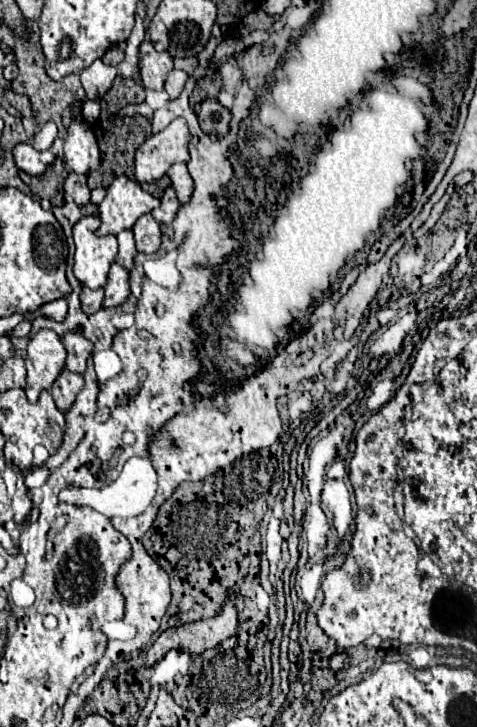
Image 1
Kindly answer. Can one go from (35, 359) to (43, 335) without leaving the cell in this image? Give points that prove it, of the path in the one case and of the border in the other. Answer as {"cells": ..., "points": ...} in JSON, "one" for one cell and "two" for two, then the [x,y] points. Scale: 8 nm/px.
{"cells":"one","points":[[32,347]]}

